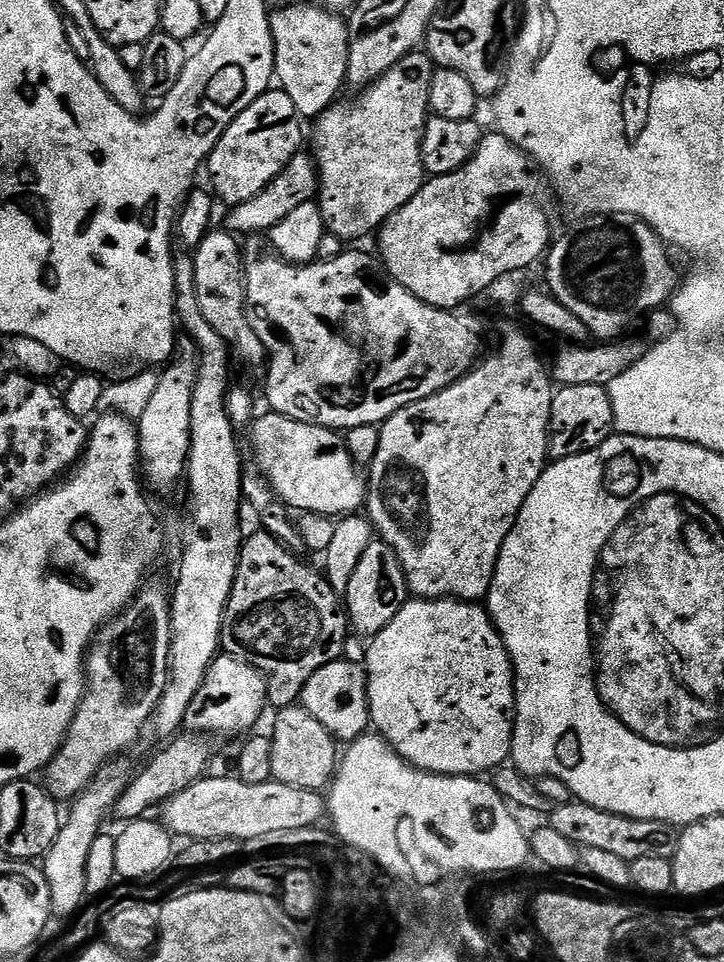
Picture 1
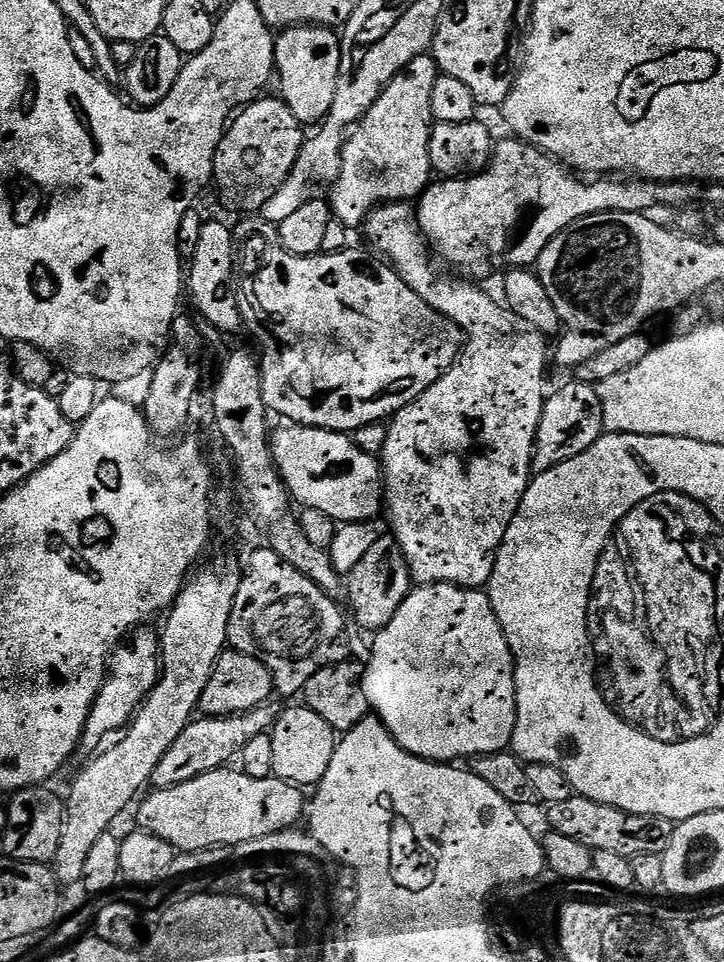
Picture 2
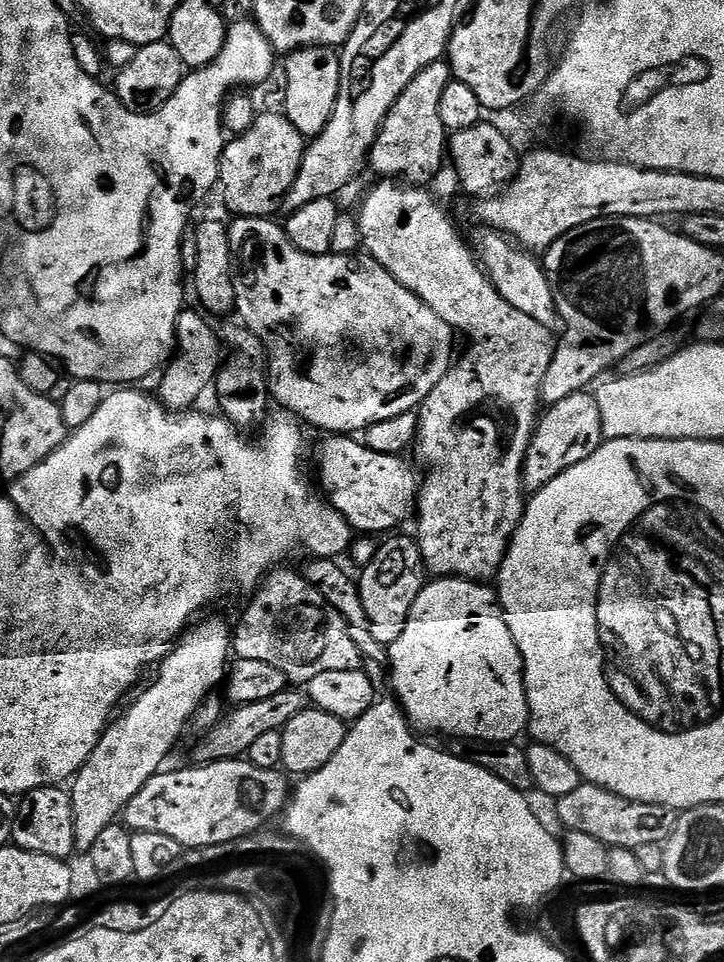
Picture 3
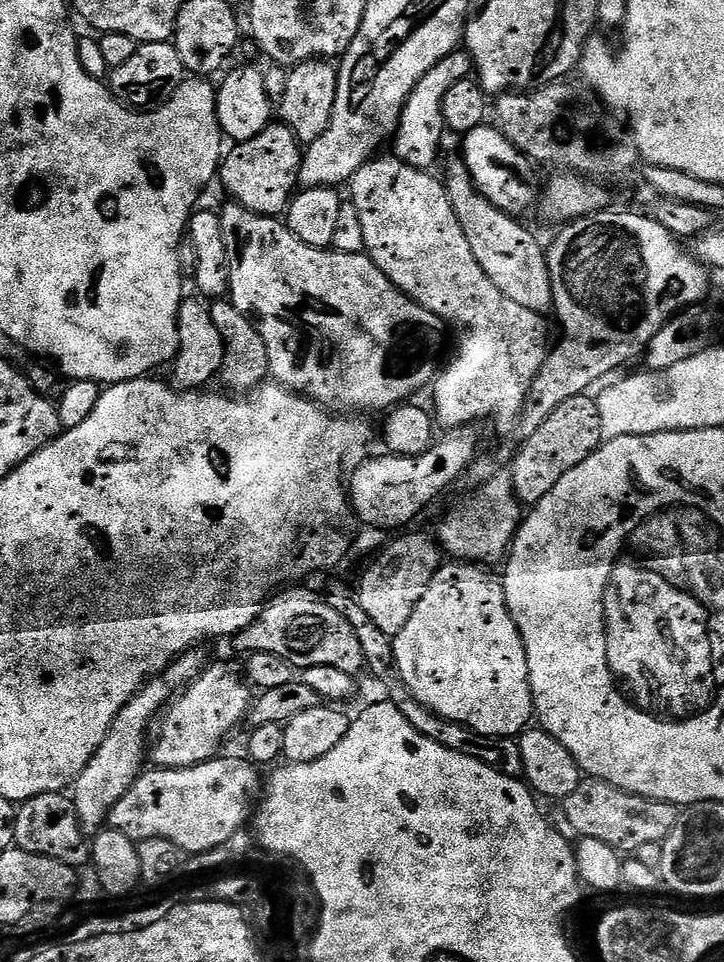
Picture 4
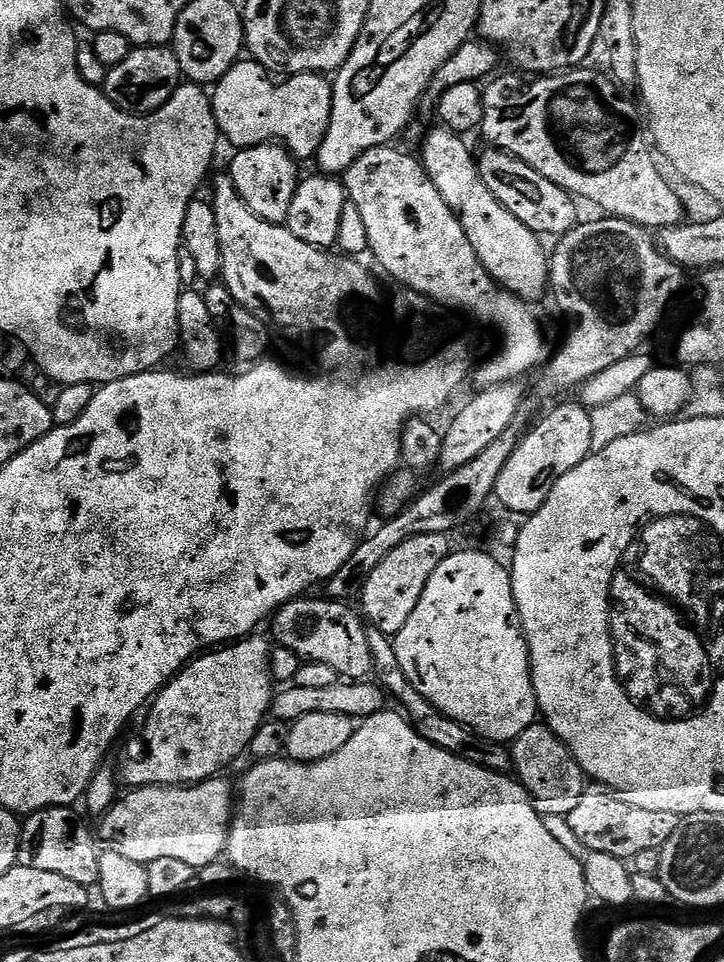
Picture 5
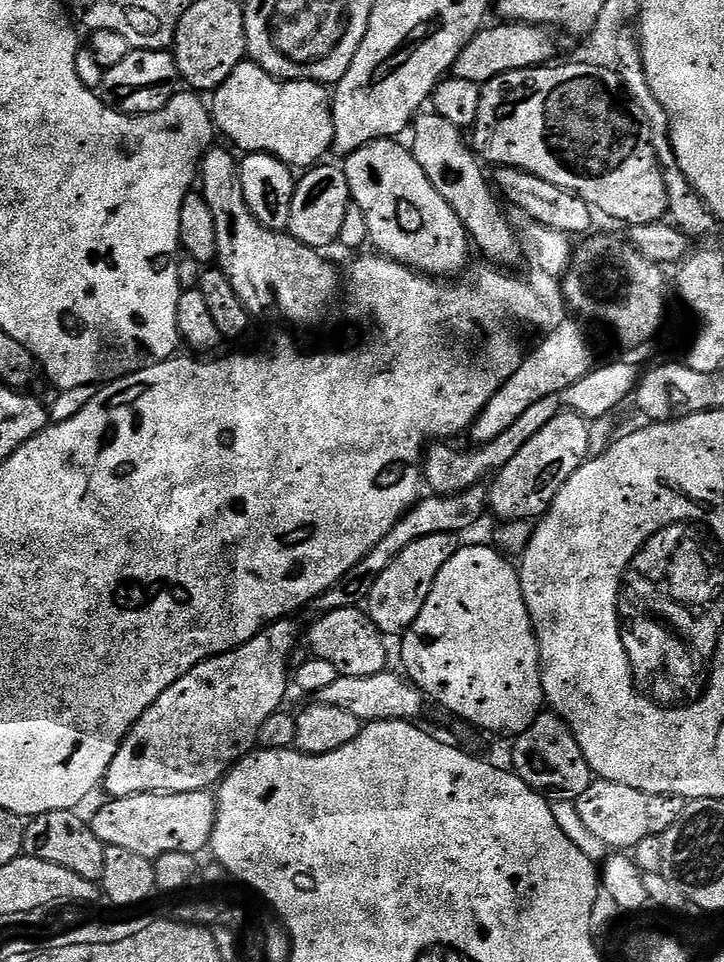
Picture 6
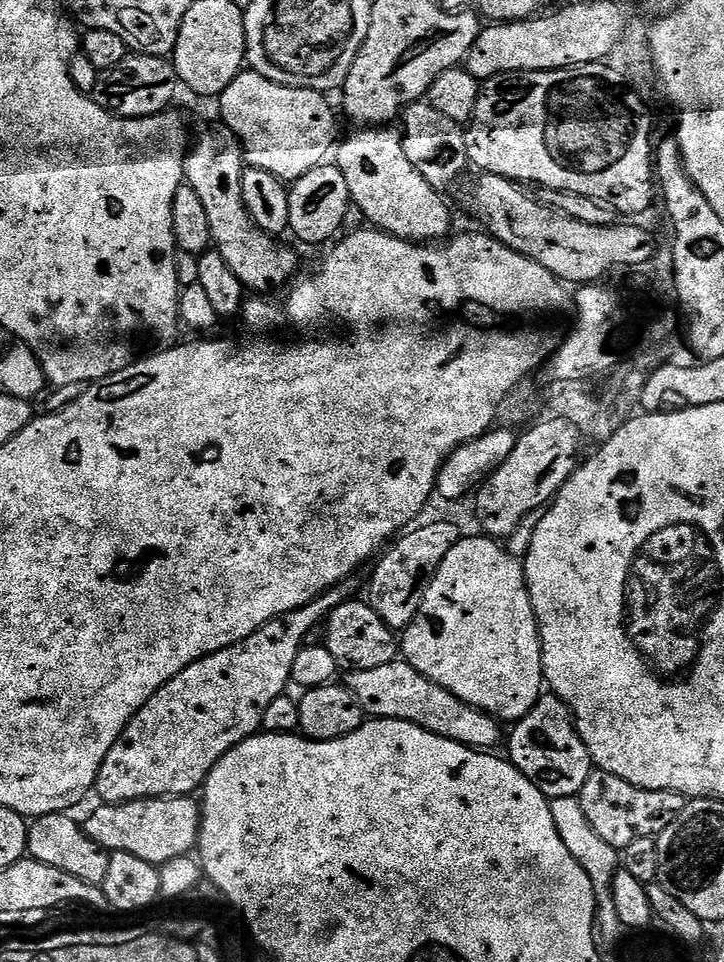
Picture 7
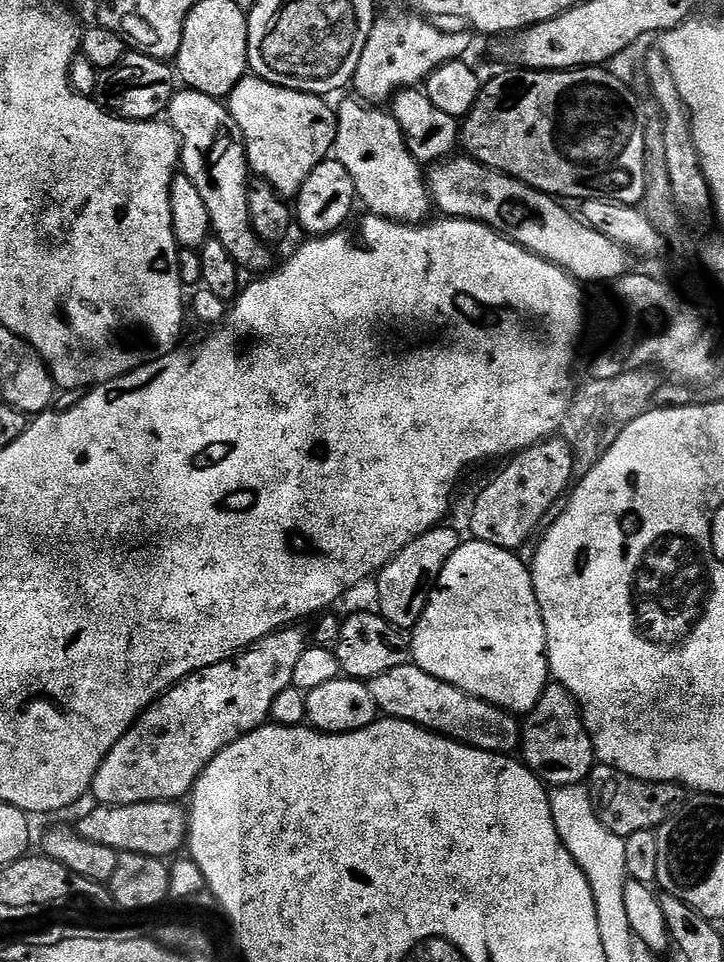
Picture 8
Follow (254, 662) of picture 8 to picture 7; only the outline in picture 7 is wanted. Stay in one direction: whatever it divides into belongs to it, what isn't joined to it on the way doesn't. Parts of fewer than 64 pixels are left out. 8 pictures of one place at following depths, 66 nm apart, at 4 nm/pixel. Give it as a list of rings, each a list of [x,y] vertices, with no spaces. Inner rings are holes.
[[[356,578],[341,580],[335,588],[323,596],[317,596],[304,608],[277,616],[240,644],[203,656],[178,673],[167,686],[160,688],[144,703],[118,742],[114,742],[110,754],[106,754],[102,762],[100,773],[96,775],[95,795],[100,795],[99,799],[106,804],[122,804],[125,800],[150,800],[157,796],[192,796],[195,788],[196,791],[203,789],[205,780],[217,762],[228,752],[233,752],[243,740],[249,740],[263,729],[266,710],[274,698],[285,695],[287,688],[284,687],[289,687],[294,658],[298,658],[300,649],[305,647],[309,639],[307,636],[319,622],[320,615],[322,620],[333,608],[353,599],[359,593],[356,592],[359,588]]]

